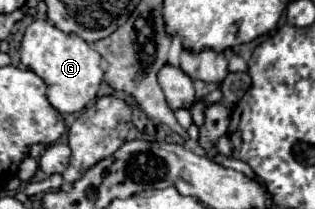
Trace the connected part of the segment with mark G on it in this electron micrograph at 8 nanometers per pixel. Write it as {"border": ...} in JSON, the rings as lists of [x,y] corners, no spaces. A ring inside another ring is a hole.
{"border":[[[39,19],[27,27],[19,55],[21,63],[45,81],[47,99],[61,115],[81,111],[87,107],[87,103],[91,103],[97,97],[99,85],[103,81],[101,55],[95,49],[91,49],[79,35],[63,33],[49,21]]]}

